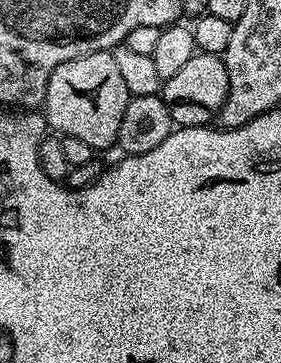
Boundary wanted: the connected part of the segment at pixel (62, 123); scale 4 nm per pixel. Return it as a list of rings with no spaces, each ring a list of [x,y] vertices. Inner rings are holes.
[[[112,51],[92,52],[55,66],[45,87],[43,115],[54,133],[75,138],[83,142],[86,149],[112,149],[117,143],[119,122],[123,122],[123,110],[127,110],[130,98],[127,85],[115,67]]]

